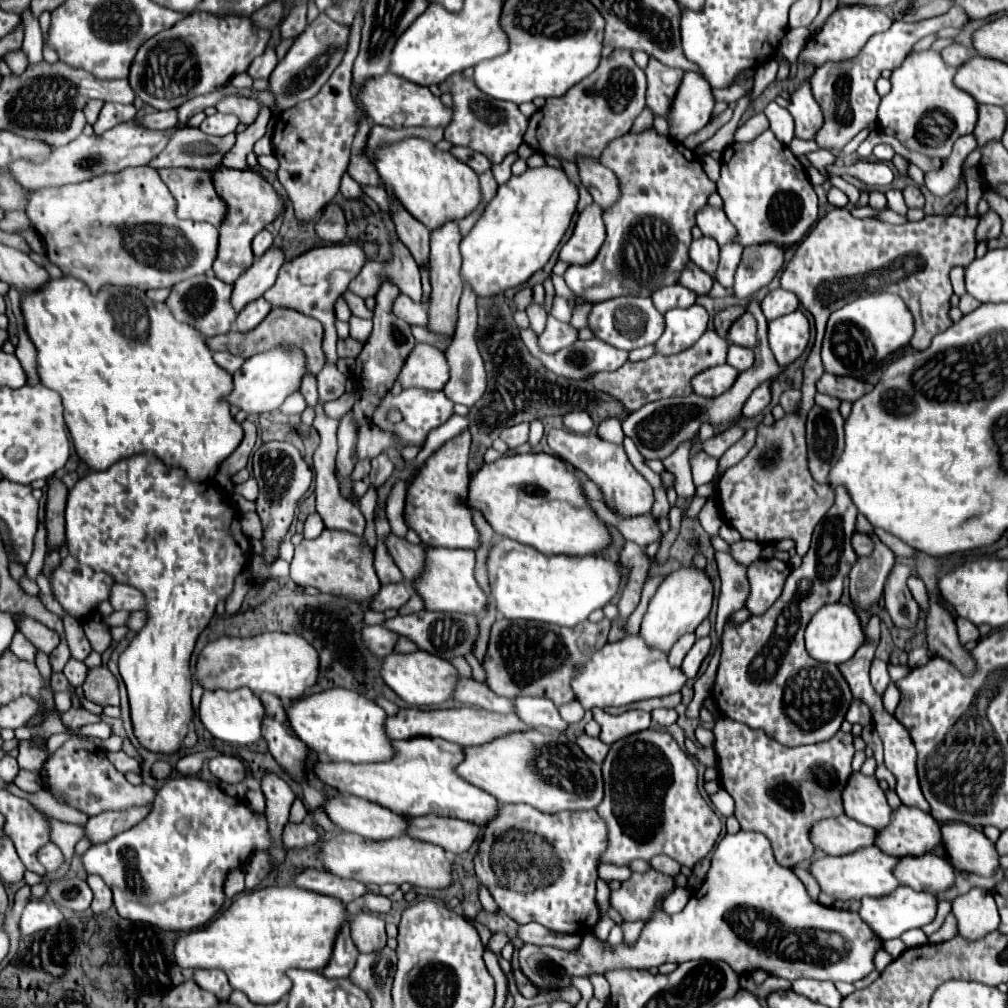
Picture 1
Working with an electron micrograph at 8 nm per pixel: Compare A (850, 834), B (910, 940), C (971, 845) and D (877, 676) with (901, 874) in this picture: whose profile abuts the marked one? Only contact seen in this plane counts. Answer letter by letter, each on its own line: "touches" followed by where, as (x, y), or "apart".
A: apart
B: apart
C: touches (951, 863)
D: apart

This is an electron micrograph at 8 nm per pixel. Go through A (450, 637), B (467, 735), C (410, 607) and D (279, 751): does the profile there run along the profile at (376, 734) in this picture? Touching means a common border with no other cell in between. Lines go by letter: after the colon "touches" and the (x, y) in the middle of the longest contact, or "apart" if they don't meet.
A: apart
B: touches (385, 730)
C: apart
D: touches (292, 729)

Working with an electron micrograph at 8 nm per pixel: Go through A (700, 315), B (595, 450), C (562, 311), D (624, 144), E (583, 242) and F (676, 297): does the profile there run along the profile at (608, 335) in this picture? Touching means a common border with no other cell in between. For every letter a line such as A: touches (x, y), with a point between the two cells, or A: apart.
A: touches (663, 330)
B: apart
C: apart
D: touches (622, 295)
E: apart
F: touches (656, 307)

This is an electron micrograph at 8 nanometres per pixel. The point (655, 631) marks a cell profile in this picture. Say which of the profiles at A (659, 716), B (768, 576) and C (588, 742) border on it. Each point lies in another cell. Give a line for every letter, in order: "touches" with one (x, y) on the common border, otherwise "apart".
A: apart
B: apart
C: apart

